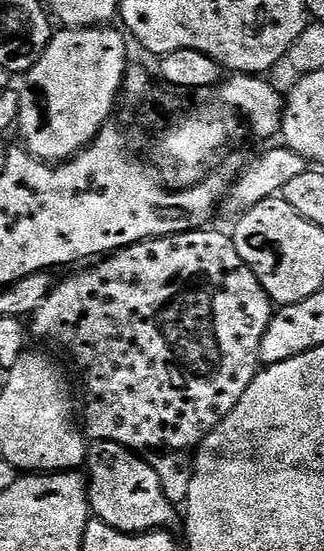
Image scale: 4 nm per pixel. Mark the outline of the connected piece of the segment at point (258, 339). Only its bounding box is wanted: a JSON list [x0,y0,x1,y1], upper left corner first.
[30,229,274,505]

